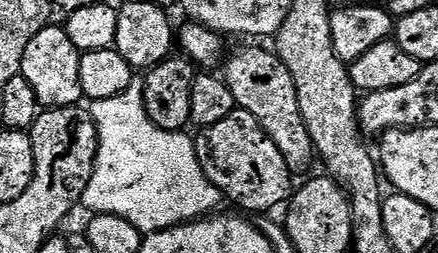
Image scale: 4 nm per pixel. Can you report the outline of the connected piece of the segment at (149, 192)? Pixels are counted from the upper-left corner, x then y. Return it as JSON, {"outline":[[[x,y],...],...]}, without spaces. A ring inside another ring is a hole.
{"outline":[[[134,81],[119,97],[92,100],[87,109],[97,126],[95,169],[80,197],[89,213],[123,217],[146,236],[206,218],[220,208],[223,196],[199,165],[194,136],[159,129],[147,117],[140,81]]]}

